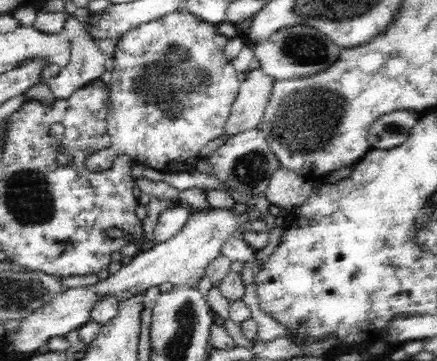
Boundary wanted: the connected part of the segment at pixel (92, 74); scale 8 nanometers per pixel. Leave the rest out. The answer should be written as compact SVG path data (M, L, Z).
M68 16L63 29L71 41L71 55L66 67L48 83L56 99L68 99L76 89L98 80L109 68L112 57L102 54L98 41L88 34L84 22L76 16Z

